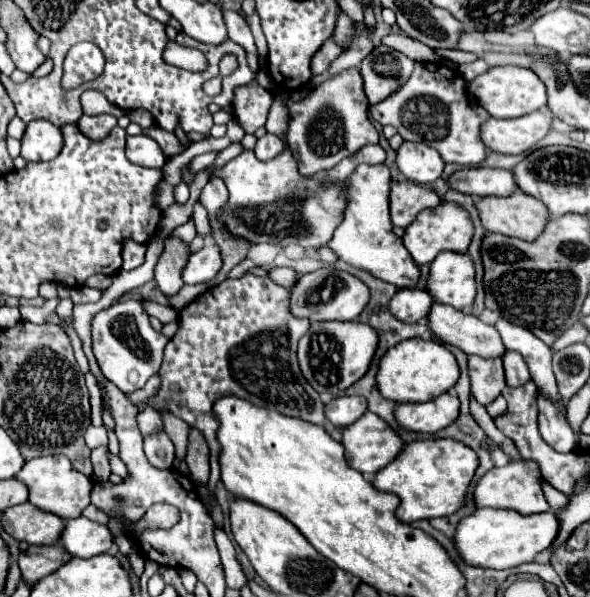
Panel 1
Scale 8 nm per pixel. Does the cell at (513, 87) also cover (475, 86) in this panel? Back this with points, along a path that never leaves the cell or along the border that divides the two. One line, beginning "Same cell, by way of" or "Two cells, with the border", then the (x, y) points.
Same cell, by way of (485, 81)

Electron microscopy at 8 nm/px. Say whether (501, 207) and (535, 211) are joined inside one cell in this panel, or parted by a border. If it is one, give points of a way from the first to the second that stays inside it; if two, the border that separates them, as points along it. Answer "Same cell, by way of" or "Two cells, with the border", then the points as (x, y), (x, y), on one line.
Same cell, by way of (520, 212)

